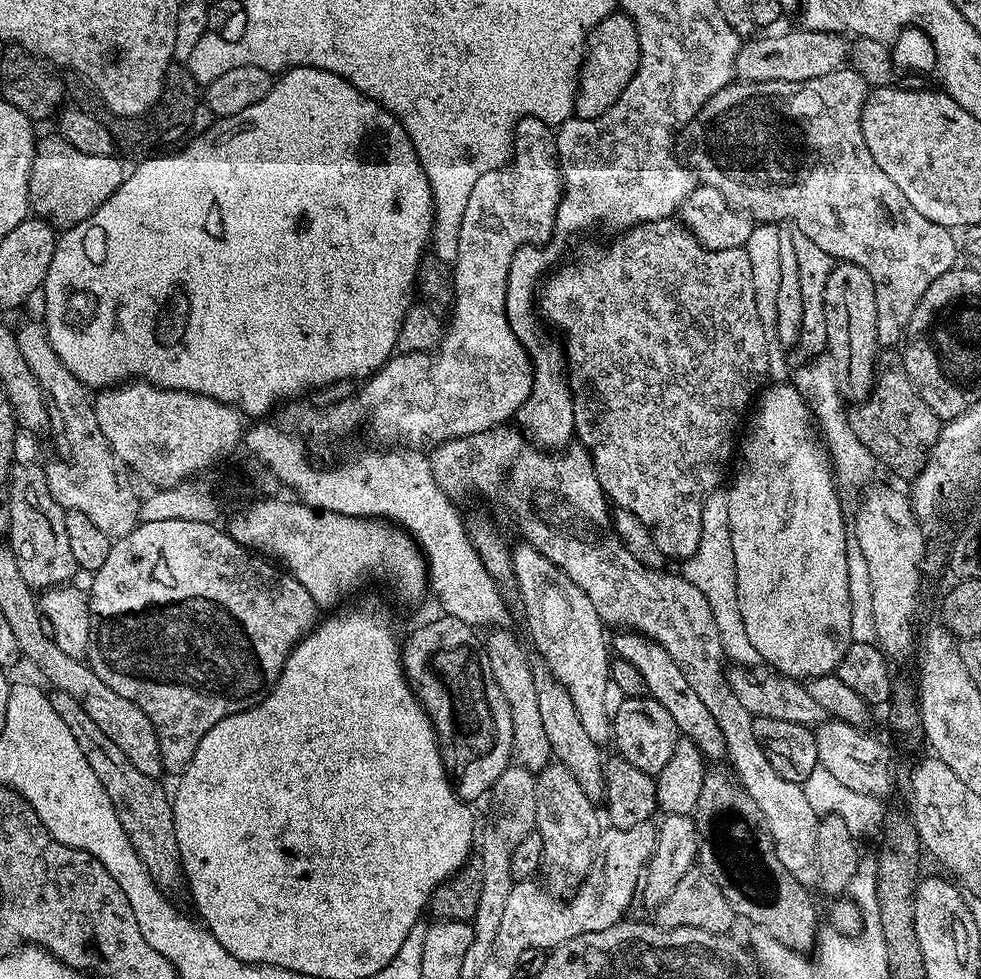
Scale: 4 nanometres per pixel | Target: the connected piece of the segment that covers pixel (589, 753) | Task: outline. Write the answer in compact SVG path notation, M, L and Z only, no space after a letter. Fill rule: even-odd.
M539 654L531 657L530 670L534 674L534 690L538 693L538 711L546 729L546 738L550 741L553 757L567 766L587 797L593 802L601 801L605 788L604 756L600 754L601 747L594 742L590 734L586 734L582 721L578 719L578 710L574 710L574 702L571 701L570 694L562 686L562 682L555 680L550 666L546 666L546 662Z

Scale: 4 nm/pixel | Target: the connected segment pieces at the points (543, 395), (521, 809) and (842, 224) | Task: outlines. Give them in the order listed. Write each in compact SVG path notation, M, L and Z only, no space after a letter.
M521 250L512 258L512 265L508 271L508 293L504 299L510 326L532 361L530 398L526 398L524 405L516 412L514 420L519 431L523 432L537 448L564 450L573 443L576 431L572 391L568 385L568 366L563 347L557 341L555 344L552 340L544 340L539 326L536 325L536 320L538 321L538 304L534 299L534 289L537 287L536 268L526 253L527 251Z
M513 763L492 784L490 801L492 805L488 808L488 825L483 825L478 836L478 859L482 862L482 898L478 898L478 910L474 921L474 935L470 950L466 950L466 958L469 962L479 962L486 958L490 946L494 942L494 934L502 922L502 914L506 911L506 898L513 886L512 859L514 850L518 850L518 842L526 838L536 827L536 778L531 770L524 768L521 764Z
M845 66L826 74L822 78L810 78L806 82L733 82L728 84L718 94L714 94L702 106L702 110L688 124L682 132L682 148L688 151L686 163L696 174L700 184L709 184L730 202L740 212L751 216L753 221L765 224L774 224L779 221L789 221L799 231L805 233L827 256L832 257L836 262L851 262L862 266L866 274L870 274L870 282L874 282L874 298L878 302L878 342L881 349L896 348L904 339L905 332L908 331L908 323L918 306L922 302L922 294L930 290L930 282L942 274L946 274L951 268L957 267L956 248L958 252L958 240L954 237L953 229L938 226L938 222L930 222L930 218L925 218L910 206L910 201L902 195L902 190L890 182L890 178L880 167L878 162L874 162L874 154L870 154L870 146L866 146L866 138L862 138L862 110L864 103L868 101L870 86L850 66Z

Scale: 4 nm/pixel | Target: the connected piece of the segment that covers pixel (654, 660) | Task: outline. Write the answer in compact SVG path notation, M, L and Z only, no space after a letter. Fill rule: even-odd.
M620 630L615 634L617 636L611 637L610 640L611 651L617 657L630 662L631 666L638 668L642 678L645 679L647 695L662 706L666 706L666 710L670 710L670 718L674 718L677 733L683 739L695 742L700 748L700 753L709 761L720 762L720 759L723 761L728 755L726 738L722 738L718 722L714 722L714 714L710 714L709 707L702 702L702 698L698 698L698 694L694 694L690 682L686 682L682 670L678 670L678 662L674 662L674 658L670 658L670 654L662 650L658 642L646 638L641 632Z

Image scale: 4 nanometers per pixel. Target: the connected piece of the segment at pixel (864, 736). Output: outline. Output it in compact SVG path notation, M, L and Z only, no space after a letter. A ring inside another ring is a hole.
M828 718L823 724L815 725L818 742L818 765L830 770L842 786L860 794L885 798L892 792L892 752L876 736L844 720Z

